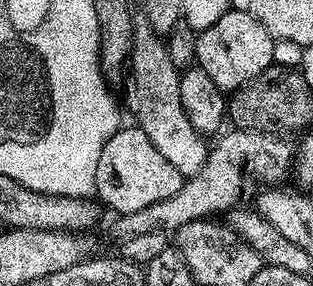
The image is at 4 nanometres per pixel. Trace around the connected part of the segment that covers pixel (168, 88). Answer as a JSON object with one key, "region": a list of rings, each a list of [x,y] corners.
{"region":[[[139,36],[133,42],[130,70],[124,81],[126,103],[146,139],[150,139],[150,143],[154,143],[154,147],[158,147],[162,156],[169,163],[174,163],[180,173],[191,175],[199,171],[207,159],[209,146],[204,145],[201,134],[197,133],[190,119],[186,119],[182,107],[180,71],[170,61],[167,46],[157,36],[147,36]]]}

